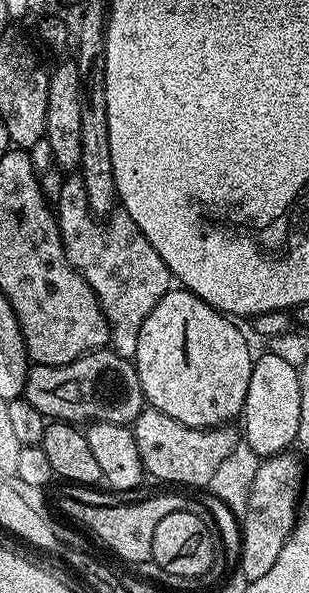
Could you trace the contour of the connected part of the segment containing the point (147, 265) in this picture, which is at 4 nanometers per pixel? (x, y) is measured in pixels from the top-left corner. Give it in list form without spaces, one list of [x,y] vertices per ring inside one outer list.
[[[70,173],[65,176],[56,214],[66,259],[82,274],[84,281],[88,281],[108,321],[109,346],[117,355],[133,360],[144,317],[148,317],[148,313],[156,309],[160,297],[171,290],[172,276],[168,265],[164,265],[160,253],[148,245],[148,237],[140,233],[136,221],[132,221],[125,211],[115,210],[103,222],[106,223],[103,227],[98,224],[101,222],[88,209],[88,197],[81,174]]]

